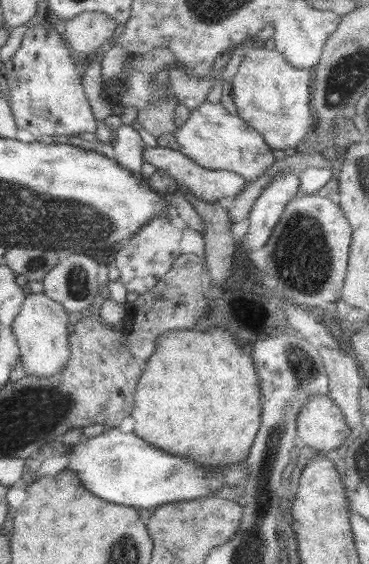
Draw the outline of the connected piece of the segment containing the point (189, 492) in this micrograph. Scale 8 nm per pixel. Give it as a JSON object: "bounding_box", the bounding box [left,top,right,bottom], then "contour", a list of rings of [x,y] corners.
{"bounding_box":[64,427,247,510],"contour":[[[112,427],[100,435],[88,437],[80,445],[72,445],[69,454],[70,463],[64,470],[72,471],[93,495],[114,504],[137,509],[153,510],[168,503],[199,499],[228,484],[239,484],[242,487],[247,476],[244,461],[210,470],[192,459],[164,452],[164,449],[142,440],[133,432],[120,431],[119,427]]]}

